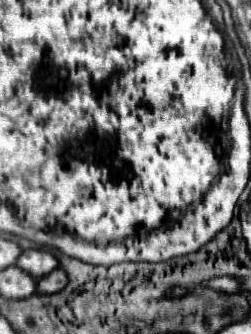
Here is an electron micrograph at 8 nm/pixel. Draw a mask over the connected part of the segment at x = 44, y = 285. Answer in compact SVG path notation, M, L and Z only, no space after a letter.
M55 268L51 274L45 274L43 278L37 280L37 294L55 294L63 290L67 284L67 276L61 268Z

